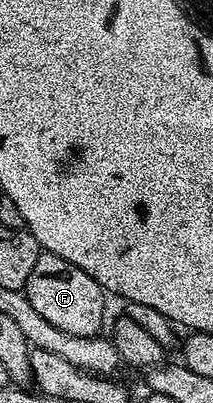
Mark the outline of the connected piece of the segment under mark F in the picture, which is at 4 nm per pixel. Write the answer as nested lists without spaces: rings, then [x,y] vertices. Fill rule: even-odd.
[[[42,252],[30,271],[30,280],[26,280],[23,292],[34,310],[62,332],[71,336],[94,337],[103,331],[105,290],[86,276],[82,268],[70,264],[70,260],[62,260],[62,256]]]

